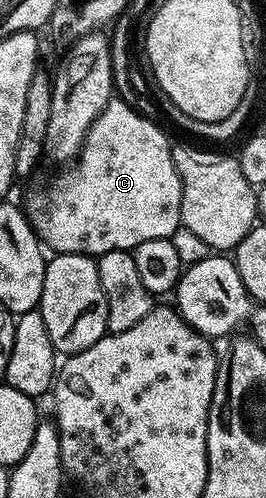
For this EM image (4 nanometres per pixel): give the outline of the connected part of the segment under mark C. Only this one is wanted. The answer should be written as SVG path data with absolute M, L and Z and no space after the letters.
M119 96L113 97L88 130L74 165L65 169L68 170L65 174L58 175L48 191L32 190L22 202L41 243L56 254L99 256L111 250L132 250L138 244L146 244L146 240L171 238L181 226L182 184L172 159L173 143L168 142L167 137L169 135L135 105L129 105Z

